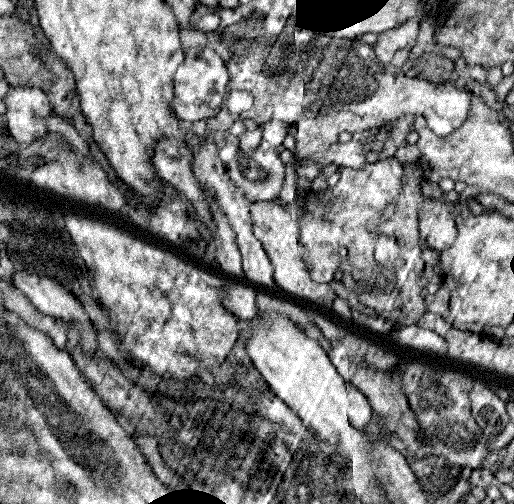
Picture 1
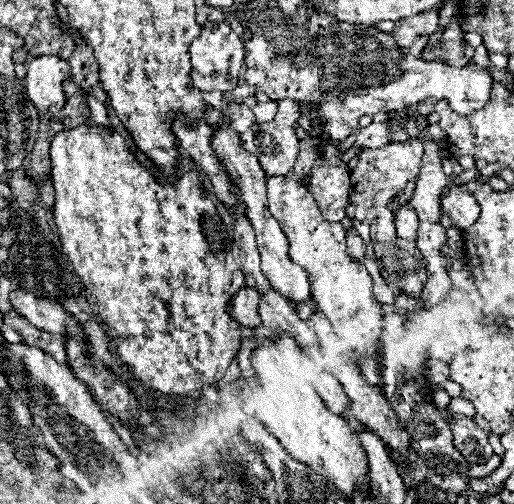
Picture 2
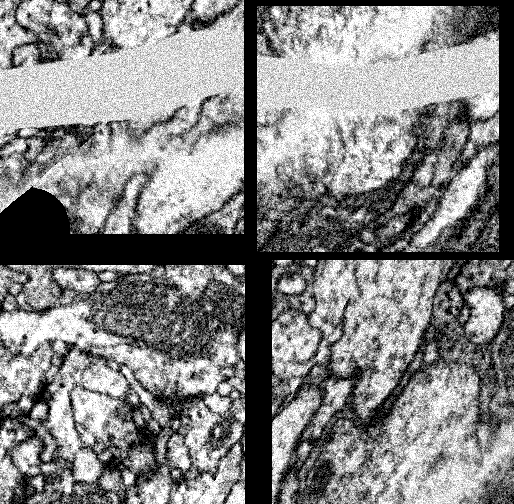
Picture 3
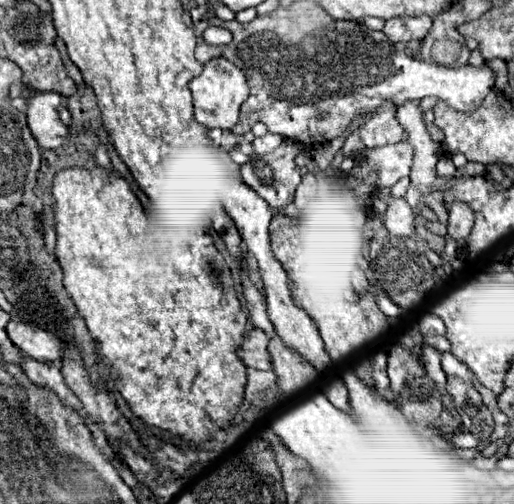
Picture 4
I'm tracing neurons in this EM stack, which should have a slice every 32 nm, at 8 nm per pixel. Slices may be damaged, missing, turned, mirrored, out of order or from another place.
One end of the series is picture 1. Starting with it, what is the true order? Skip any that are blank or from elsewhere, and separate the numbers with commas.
1, 2, 3, 4

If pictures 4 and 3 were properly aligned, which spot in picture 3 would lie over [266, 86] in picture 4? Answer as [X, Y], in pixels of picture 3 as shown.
[217, 343]

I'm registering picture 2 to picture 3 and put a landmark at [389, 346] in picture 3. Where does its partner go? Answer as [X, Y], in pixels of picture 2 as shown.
[144, 104]

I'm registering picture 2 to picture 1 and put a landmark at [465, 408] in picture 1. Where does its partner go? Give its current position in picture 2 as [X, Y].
[448, 438]

